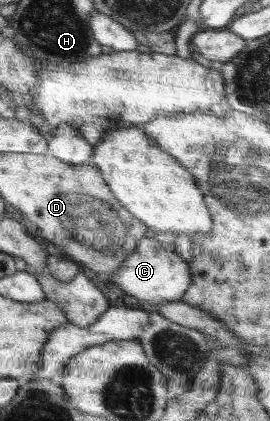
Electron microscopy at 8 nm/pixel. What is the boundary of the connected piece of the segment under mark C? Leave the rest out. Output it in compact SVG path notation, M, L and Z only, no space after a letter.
M143 237L137 241L133 253L128 254L123 265L113 273L111 280L126 294L157 305L181 300L191 285L191 272L189 263L177 252L173 252L166 244L159 244L154 238Z

